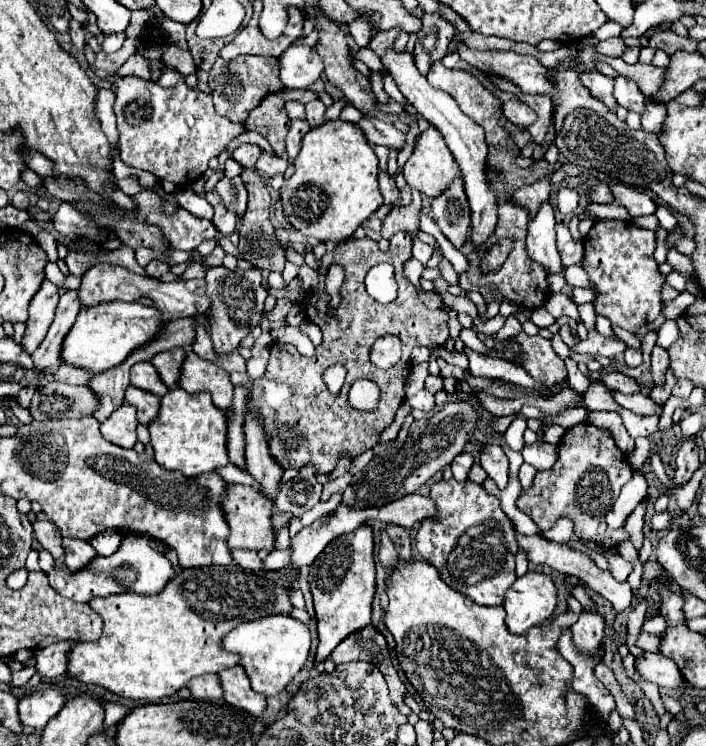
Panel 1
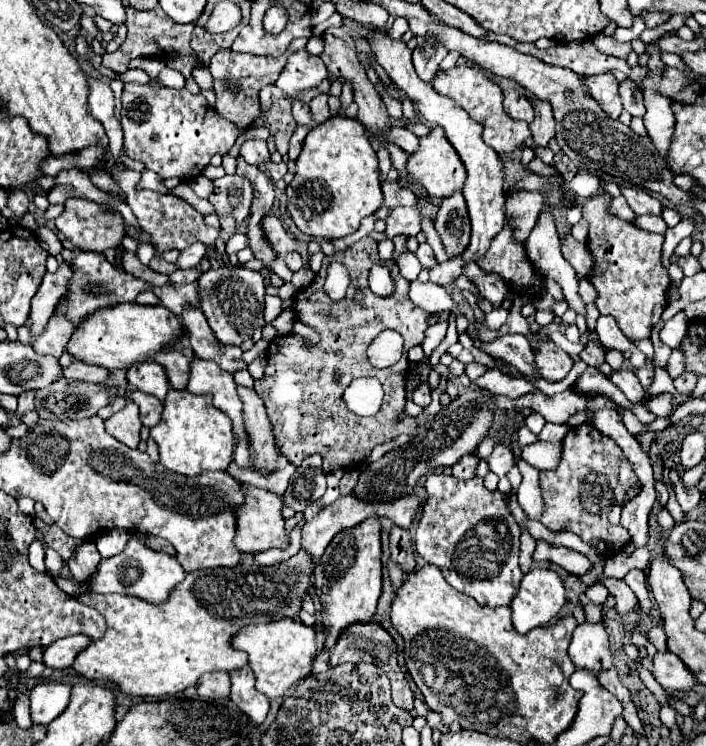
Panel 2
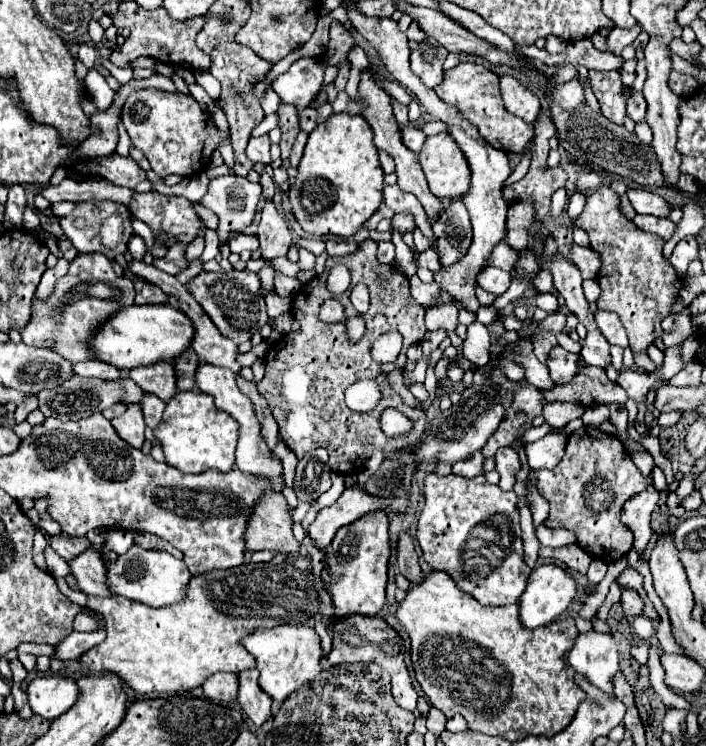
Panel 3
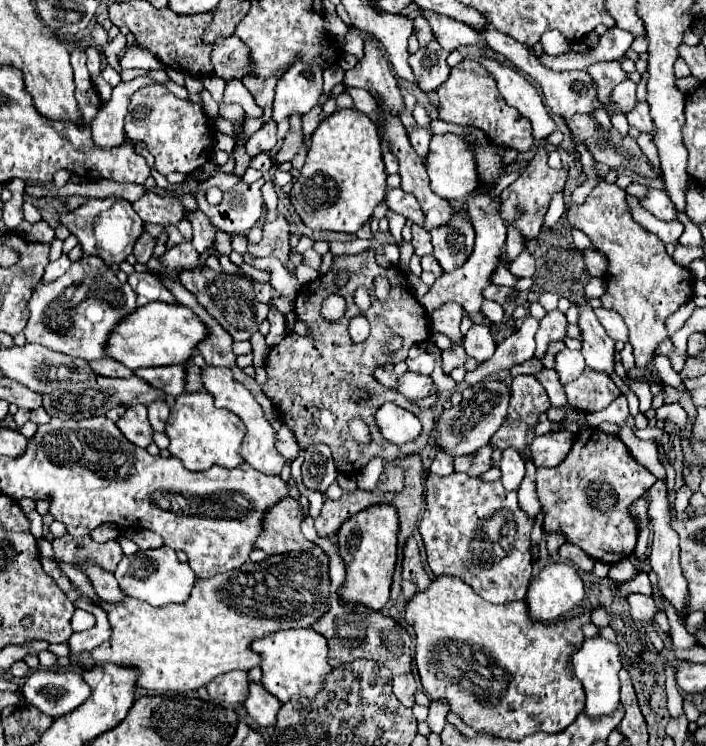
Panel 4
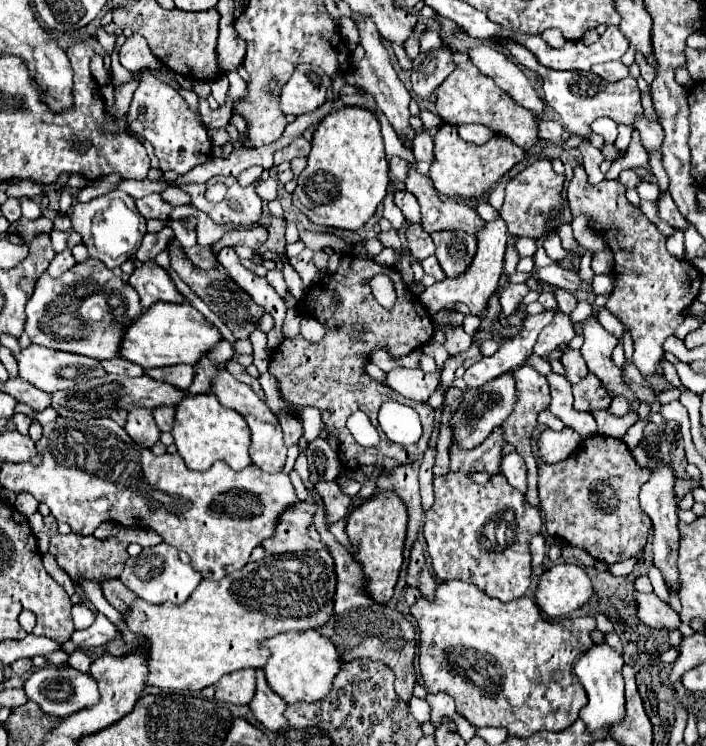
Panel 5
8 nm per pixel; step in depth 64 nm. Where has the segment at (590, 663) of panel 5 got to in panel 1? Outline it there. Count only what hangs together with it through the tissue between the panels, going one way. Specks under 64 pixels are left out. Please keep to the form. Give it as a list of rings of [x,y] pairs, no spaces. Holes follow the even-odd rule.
[[[582,608],[578,614],[578,622],[570,628],[574,636],[574,644],[580,652],[596,652],[602,648],[604,638],[604,618],[598,612],[588,612]]]

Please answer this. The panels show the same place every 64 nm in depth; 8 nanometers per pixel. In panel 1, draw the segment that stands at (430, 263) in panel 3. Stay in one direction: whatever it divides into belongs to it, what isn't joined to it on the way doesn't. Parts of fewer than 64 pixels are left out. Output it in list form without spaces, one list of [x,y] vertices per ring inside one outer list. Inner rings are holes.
[[[416,238],[416,240],[414,240],[414,248],[412,248],[412,256],[414,256],[416,260],[420,260],[422,264],[426,264],[426,262],[430,260],[430,256],[432,256],[432,248]]]

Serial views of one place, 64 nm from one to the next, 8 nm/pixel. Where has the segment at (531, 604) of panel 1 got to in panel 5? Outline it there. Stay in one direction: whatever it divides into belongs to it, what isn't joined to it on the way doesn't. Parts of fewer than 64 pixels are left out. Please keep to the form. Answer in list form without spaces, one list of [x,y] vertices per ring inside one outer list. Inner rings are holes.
[[[552,564],[538,580],[534,604],[548,618],[560,618],[588,602],[590,578],[578,564]]]

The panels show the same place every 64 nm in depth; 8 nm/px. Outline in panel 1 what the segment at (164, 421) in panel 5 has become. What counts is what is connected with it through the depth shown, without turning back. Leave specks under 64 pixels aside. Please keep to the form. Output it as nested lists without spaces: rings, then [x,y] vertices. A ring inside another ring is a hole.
[[[128,386],[126,388],[126,402],[132,404],[138,412],[138,422],[140,424],[150,424],[154,420],[154,416],[158,414],[160,408],[160,398],[156,394],[150,394],[146,390],[140,390],[136,386]]]

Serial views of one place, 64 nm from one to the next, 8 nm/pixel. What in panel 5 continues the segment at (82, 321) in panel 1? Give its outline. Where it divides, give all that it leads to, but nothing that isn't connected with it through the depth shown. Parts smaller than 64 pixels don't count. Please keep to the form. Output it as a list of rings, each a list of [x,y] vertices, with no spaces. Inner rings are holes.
[[[156,302],[126,328],[126,334],[122,338],[120,358],[126,358],[128,362],[134,362],[142,368],[158,368],[174,364],[194,366],[202,356],[206,356],[208,348],[212,348],[220,340],[222,334],[218,332],[218,328],[210,324],[194,306]]]

